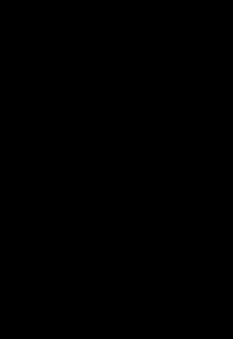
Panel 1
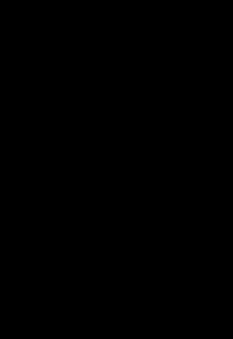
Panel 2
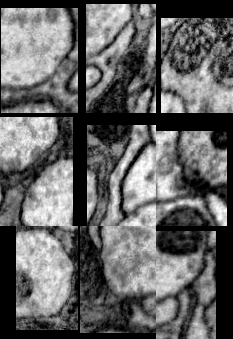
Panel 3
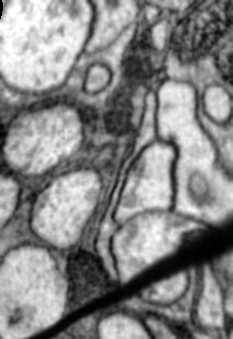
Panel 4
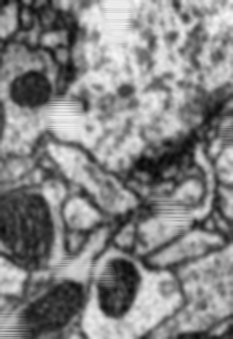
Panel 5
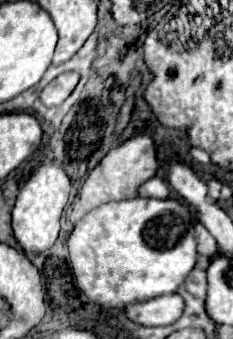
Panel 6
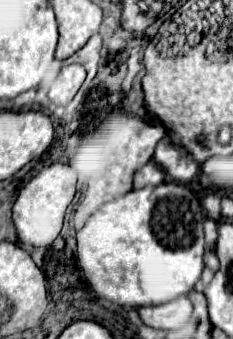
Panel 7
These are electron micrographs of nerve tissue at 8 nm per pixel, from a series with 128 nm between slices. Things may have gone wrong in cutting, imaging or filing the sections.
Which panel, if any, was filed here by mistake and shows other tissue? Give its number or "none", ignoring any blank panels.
5

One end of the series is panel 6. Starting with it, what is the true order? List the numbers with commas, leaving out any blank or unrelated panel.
6, 7, 3, 4

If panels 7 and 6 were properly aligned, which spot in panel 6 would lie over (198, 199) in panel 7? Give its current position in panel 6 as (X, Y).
(200, 200)

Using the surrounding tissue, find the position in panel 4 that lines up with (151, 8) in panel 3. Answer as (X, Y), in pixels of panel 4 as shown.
(147, 17)

